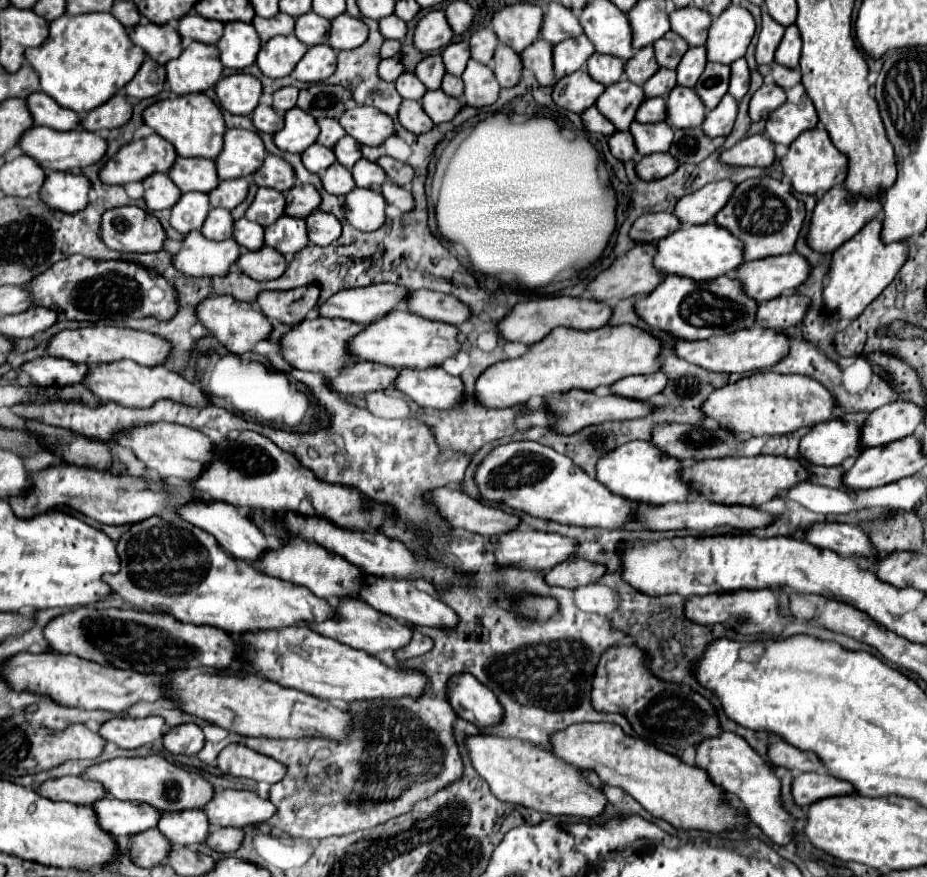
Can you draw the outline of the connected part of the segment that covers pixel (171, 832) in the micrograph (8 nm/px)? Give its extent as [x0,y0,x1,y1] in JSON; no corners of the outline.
[159,809,211,847]

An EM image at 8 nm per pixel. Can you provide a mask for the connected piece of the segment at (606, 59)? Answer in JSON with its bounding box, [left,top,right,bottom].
[587,53,625,87]

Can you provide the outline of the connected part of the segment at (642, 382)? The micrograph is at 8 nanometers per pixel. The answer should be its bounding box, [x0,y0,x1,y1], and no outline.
[609,371,667,399]

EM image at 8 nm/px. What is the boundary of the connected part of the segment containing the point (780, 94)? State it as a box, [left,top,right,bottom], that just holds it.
[749,81,785,121]

